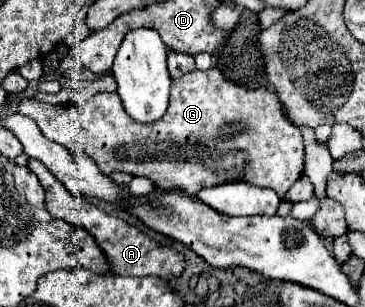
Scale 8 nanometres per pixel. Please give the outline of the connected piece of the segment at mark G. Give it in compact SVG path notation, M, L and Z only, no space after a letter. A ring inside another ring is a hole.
M194 69L186 75L182 75L180 79L172 79L172 87L170 87L170 105L168 105L168 111L166 115L160 119L160 121L152 121L152 123L138 123L138 121L132 121L130 115L126 115L124 107L122 107L122 101L118 97L118 93L96 93L92 99L88 99L86 103L82 105L48 105L48 103L40 103L36 99L22 99L18 103L18 111L26 117L32 117L38 125L38 129L42 131L42 135L66 149L70 149L74 155L88 155L96 161L96 165L100 167L100 171L104 175L112 173L112 171L124 171L124 173L130 173L130 175L142 175L142 177L148 177L156 183L156 187L160 189L180 189L184 193L190 193L190 195L196 195L200 189L204 187L214 187L214 185L222 185L222 183L228 183L228 181L244 181L244 183L250 183L250 185L258 185L258 187L270 187L278 193L278 197L284 201L288 189L302 177L302 171L304 171L304 139L300 135L300 131L290 125L286 121L286 117L282 115L280 111L280 101L276 97L274 91L270 91L268 87L256 87L256 89L250 89L246 85L236 85L232 81L226 81L224 75L220 71L200 71L200 69Z

